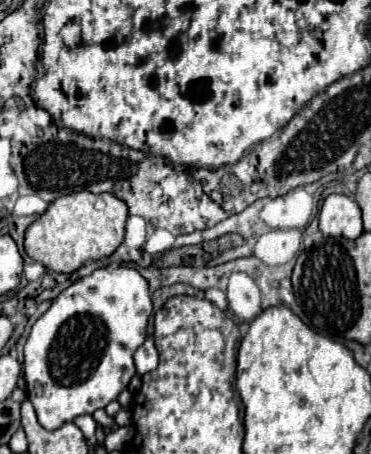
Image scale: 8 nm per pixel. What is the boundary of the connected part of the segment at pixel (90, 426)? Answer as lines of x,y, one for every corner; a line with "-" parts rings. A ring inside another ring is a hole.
85,414
85,416
77,416
73,422
83,430
85,438
89,438
89,436
93,436
93,434
95,434
97,422
95,422
95,418
93,418
93,416
89,416
89,414

